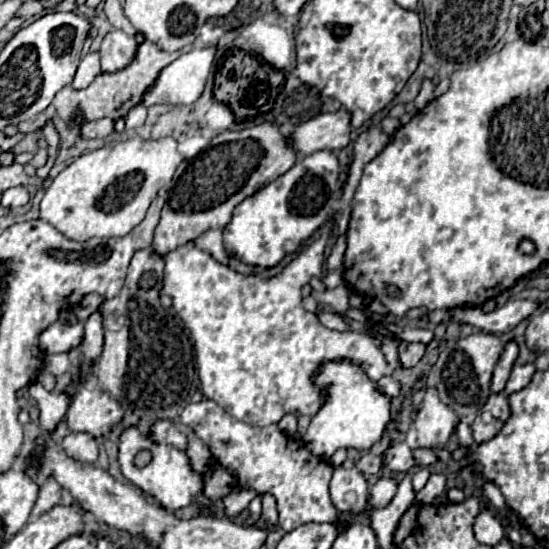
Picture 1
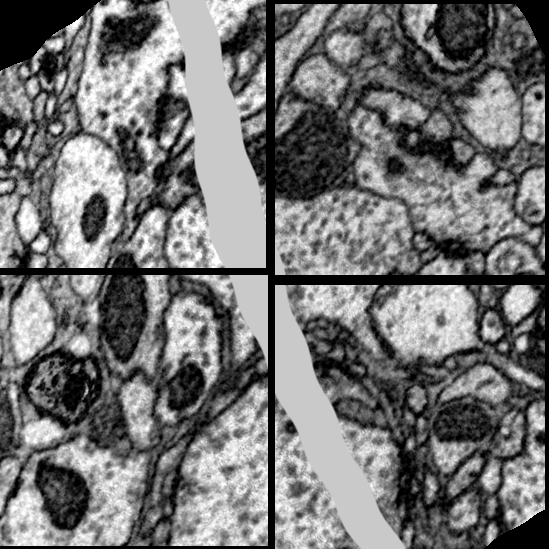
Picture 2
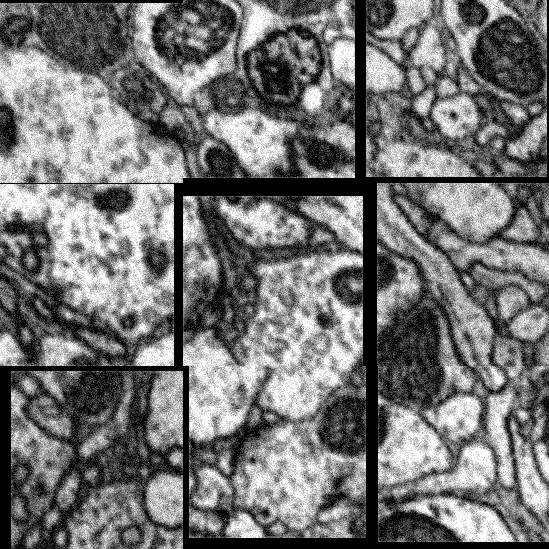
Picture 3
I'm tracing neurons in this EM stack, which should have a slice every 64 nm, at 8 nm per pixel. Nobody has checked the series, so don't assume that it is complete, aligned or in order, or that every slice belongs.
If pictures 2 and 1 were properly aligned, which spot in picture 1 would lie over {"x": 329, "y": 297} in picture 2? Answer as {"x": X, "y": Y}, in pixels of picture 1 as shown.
{"x": 285, "y": 320}

